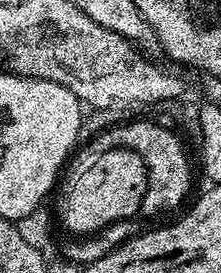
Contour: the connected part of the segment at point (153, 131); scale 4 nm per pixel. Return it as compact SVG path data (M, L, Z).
M144 118L138 119L137 122L121 120L85 141L71 155L66 166L67 177L73 179L85 174L92 167L93 160L102 156L102 152L133 150L138 152L138 156L142 156L144 166L148 170L148 187L142 207L143 213L145 215L147 213L164 214L167 210L174 209L175 206L183 207L184 197L187 196L188 189L192 186L192 166L188 163L188 154L184 151L183 144L180 143L181 135L177 134L172 130L167 130L164 126L159 126L156 122L147 122Z

